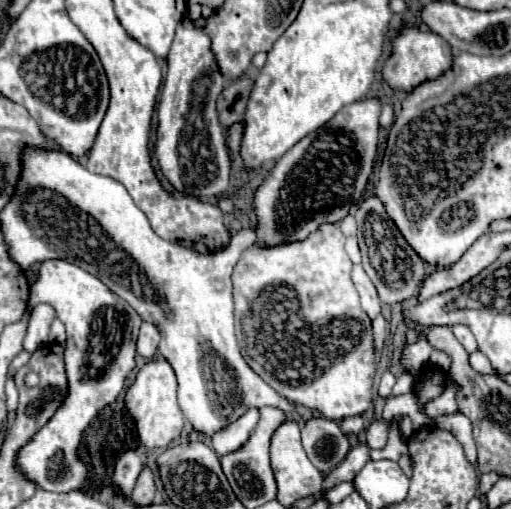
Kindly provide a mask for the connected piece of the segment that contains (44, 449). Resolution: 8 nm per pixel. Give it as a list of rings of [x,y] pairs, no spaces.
[[[45,260],[39,266],[37,282],[31,286],[29,306],[37,306],[39,302],[51,304],[57,318],[65,324],[64,362],[69,378],[69,396],[49,424],[43,426],[25,448],[21,448],[17,460],[25,476],[39,488],[51,492],[71,492],[79,490],[87,476],[87,468],[77,456],[83,430],[101,408],[117,400],[125,378],[135,368],[133,332],[137,336],[141,318],[131,306],[121,308],[121,298],[99,278],[65,260]]]

